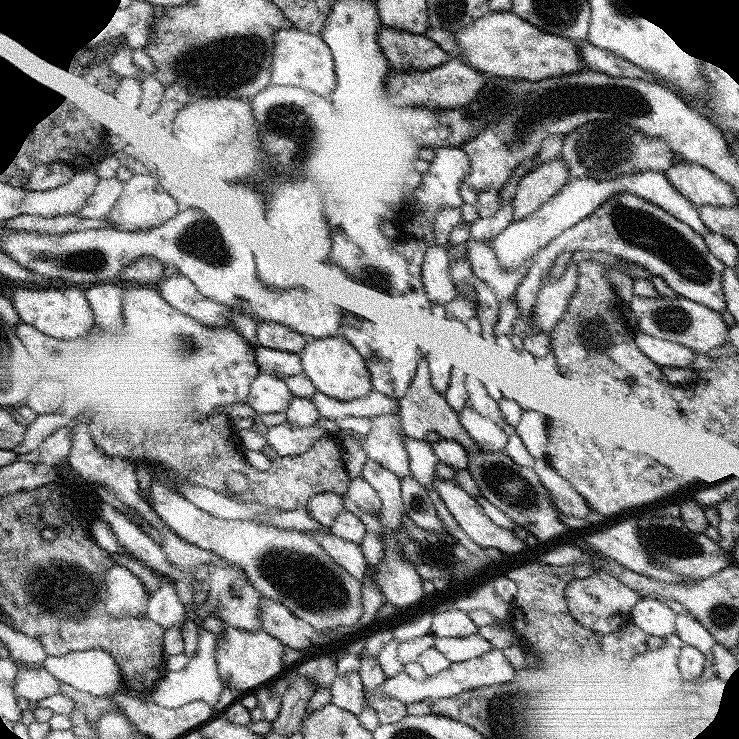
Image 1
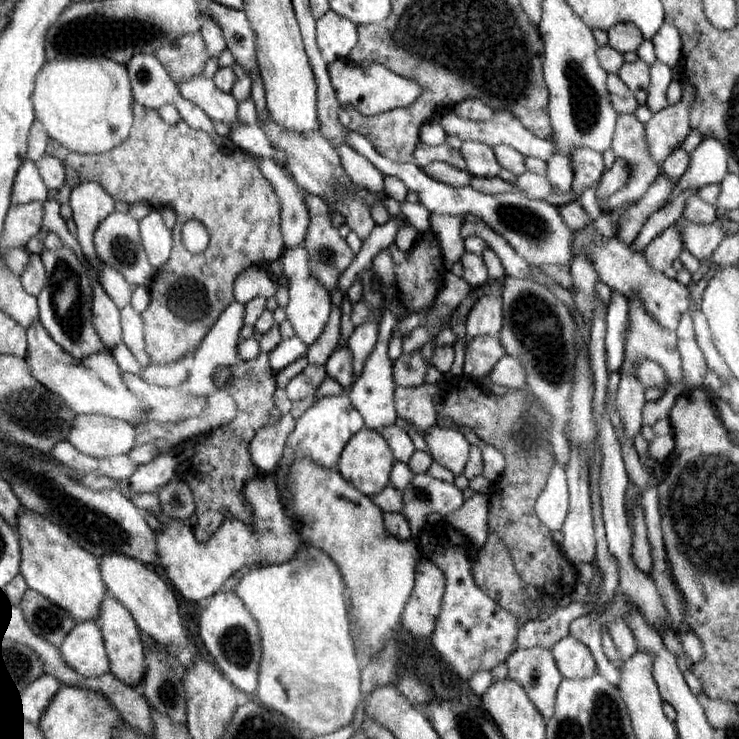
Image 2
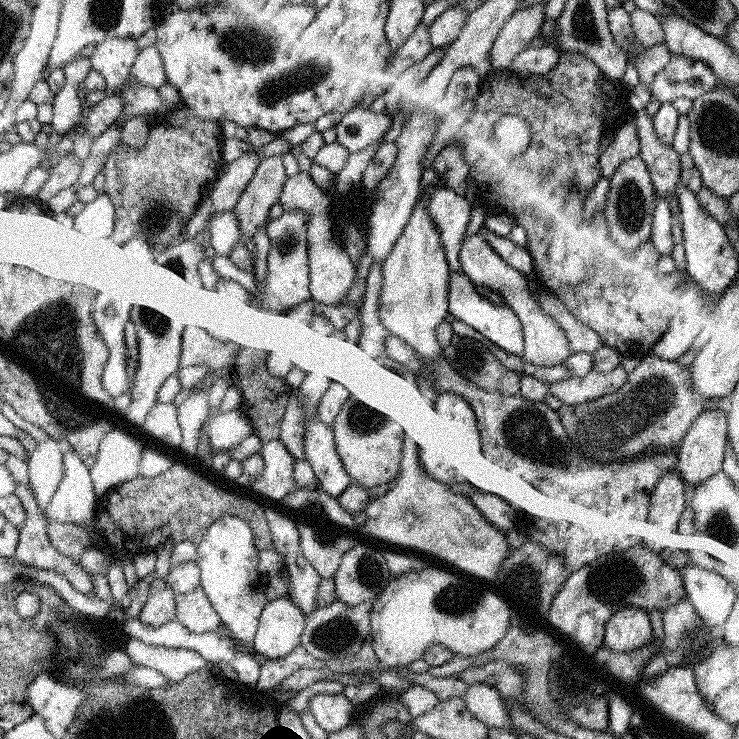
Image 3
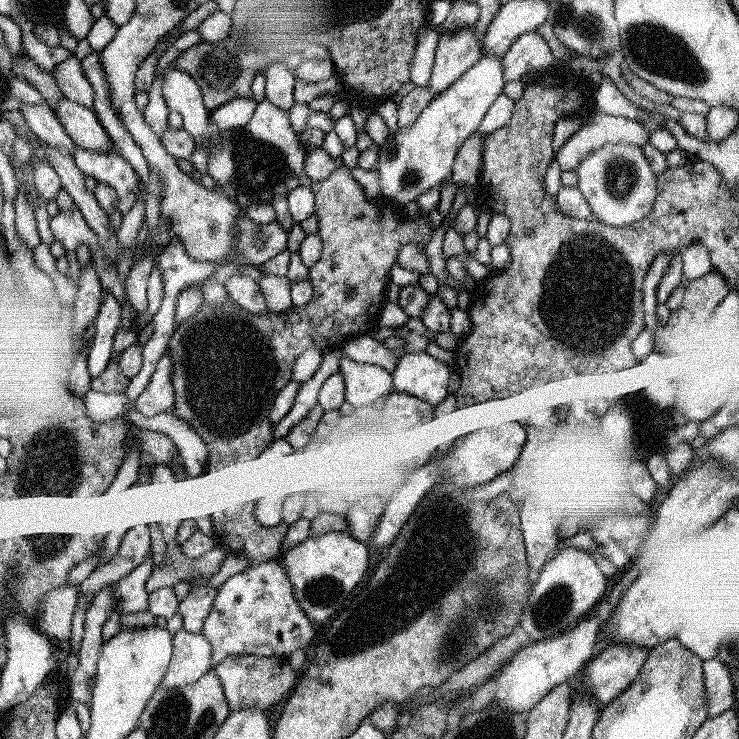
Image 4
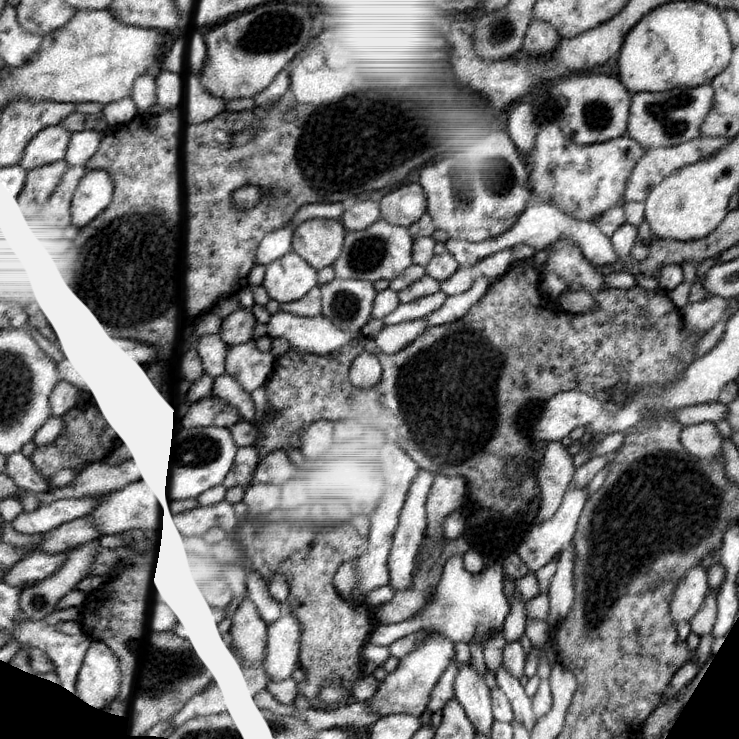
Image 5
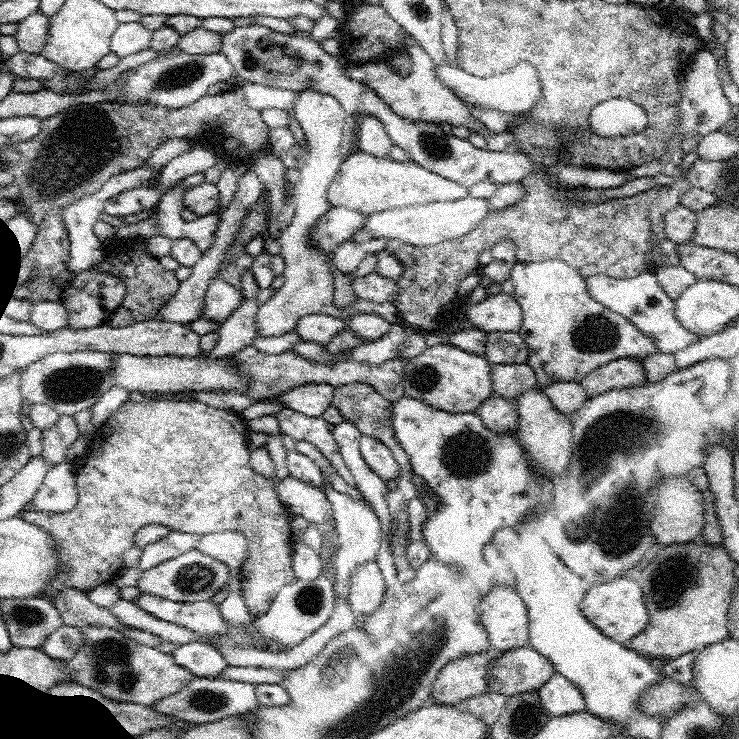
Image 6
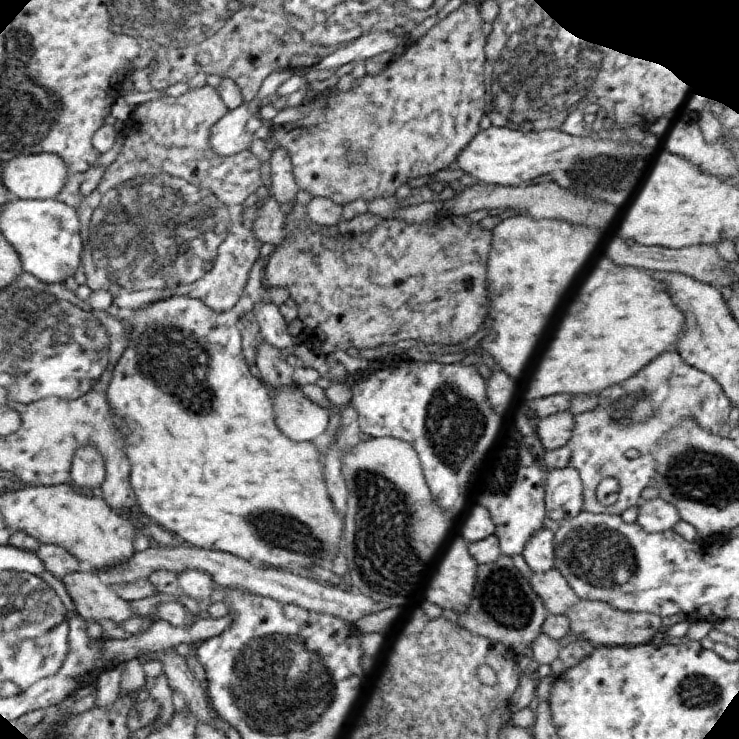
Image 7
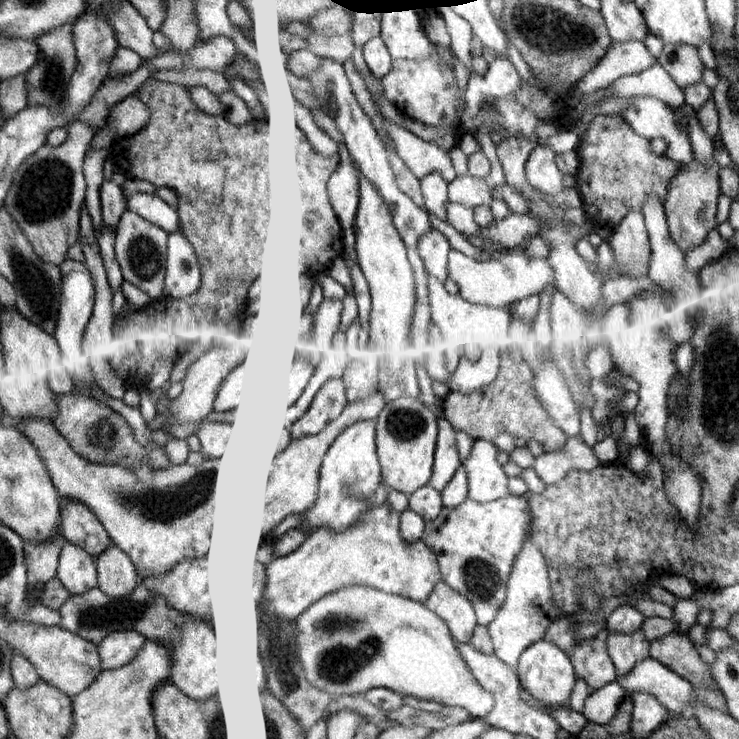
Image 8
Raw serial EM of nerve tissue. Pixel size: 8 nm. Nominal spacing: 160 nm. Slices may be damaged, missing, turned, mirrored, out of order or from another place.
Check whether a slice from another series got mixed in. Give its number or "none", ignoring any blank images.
7

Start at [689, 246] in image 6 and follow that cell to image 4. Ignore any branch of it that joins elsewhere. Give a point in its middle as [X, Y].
[252, 683]

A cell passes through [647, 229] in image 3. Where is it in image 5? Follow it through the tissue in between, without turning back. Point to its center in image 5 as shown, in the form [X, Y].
[9, 381]

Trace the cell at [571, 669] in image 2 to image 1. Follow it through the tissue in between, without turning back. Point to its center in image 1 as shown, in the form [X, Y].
[47, 394]

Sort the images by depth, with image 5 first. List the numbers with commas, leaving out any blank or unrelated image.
5, 4, 2, 1, 6, 8, 3

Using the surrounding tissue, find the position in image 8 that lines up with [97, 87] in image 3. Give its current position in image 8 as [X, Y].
[715, 110]

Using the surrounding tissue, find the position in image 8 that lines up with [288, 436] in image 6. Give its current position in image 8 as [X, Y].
[334, 310]

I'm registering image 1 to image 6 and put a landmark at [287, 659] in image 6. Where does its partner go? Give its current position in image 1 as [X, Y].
[631, 195]

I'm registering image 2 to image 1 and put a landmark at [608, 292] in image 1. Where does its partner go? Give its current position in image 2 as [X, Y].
[145, 315]

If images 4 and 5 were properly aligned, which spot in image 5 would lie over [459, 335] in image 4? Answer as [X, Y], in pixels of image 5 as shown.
[236, 294]

